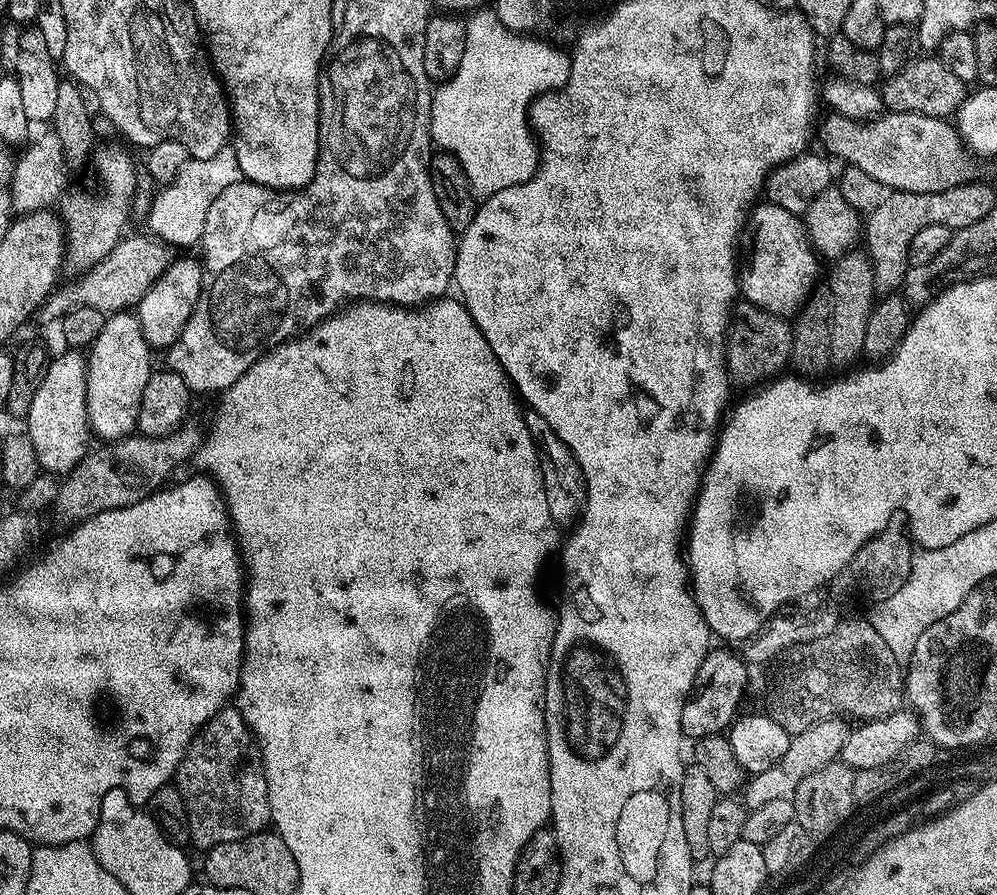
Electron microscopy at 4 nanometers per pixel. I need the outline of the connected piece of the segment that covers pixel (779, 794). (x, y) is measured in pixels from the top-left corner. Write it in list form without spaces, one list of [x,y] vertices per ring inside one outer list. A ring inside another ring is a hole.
[[[840,718],[820,720],[816,724],[811,724],[806,730],[795,733],[789,739],[788,749],[786,754],[782,754],[779,764],[770,766],[770,770],[762,770],[755,773],[747,781],[746,787],[742,792],[743,799],[752,808],[757,808],[766,802],[792,798],[796,787],[807,775],[835,761],[839,757],[842,746],[846,746],[846,738],[850,731],[849,725],[846,726],[843,722],[845,723]]]

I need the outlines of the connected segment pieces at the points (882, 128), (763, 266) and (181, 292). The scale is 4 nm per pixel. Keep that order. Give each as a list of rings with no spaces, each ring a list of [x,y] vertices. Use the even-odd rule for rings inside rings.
[[[885,111],[865,122],[863,119],[851,120],[845,116],[828,114],[824,125],[821,128],[819,125],[818,132],[824,135],[825,146],[834,155],[841,156],[845,163],[861,167],[870,177],[897,192],[941,192],[973,179],[972,164],[968,161],[969,149],[964,137],[955,123],[938,116]]]
[[[760,202],[751,209],[746,220],[746,240],[748,236],[748,249],[743,249],[742,263],[738,268],[738,292],[747,303],[758,306],[775,316],[791,317],[800,311],[807,302],[814,288],[817,287],[816,275],[820,272],[821,257],[813,247],[804,221],[797,213],[782,210],[782,206]]]
[[[177,259],[158,282],[140,300],[134,315],[140,321],[140,329],[146,338],[149,348],[167,350],[178,343],[180,335],[186,330],[186,324],[198,306],[200,288],[204,284],[204,266],[199,259]]]

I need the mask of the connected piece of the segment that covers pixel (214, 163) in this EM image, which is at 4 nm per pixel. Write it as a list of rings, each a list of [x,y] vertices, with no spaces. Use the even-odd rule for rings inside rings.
[[[228,145],[214,154],[214,158],[191,159],[178,172],[174,183],[167,185],[150,212],[151,231],[165,243],[188,246],[203,239],[206,216],[214,201],[227,187],[243,179],[235,147]]]

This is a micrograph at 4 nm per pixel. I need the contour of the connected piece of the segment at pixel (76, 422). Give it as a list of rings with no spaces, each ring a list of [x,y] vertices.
[[[64,350],[57,360],[55,357],[45,368],[38,390],[34,394],[34,402],[30,404],[26,417],[26,423],[28,423],[26,435],[30,438],[30,442],[34,442],[34,454],[38,454],[41,469],[57,478],[63,478],[72,472],[78,466],[78,462],[82,462],[90,451],[90,445],[88,445],[90,425],[86,410],[87,373],[88,366],[81,353],[76,350]]]

